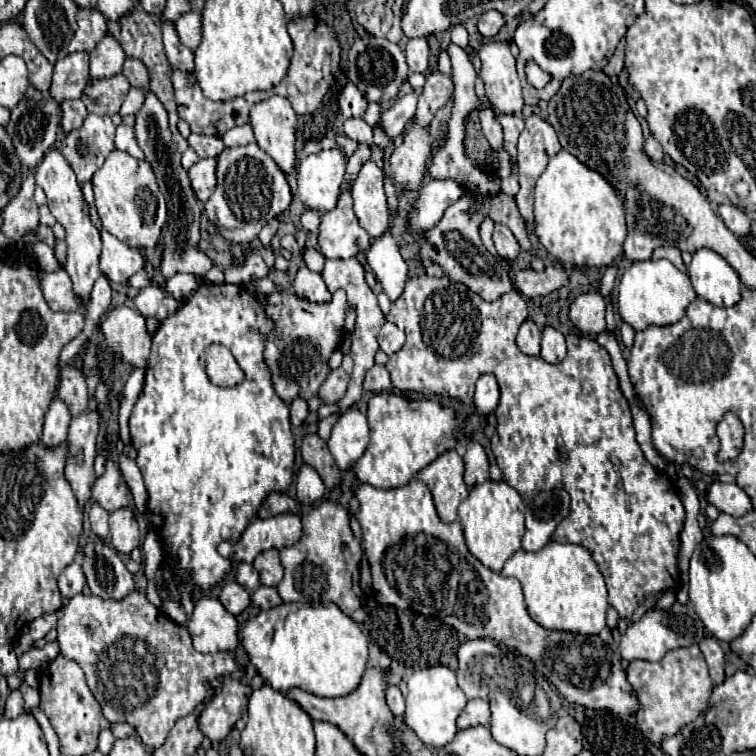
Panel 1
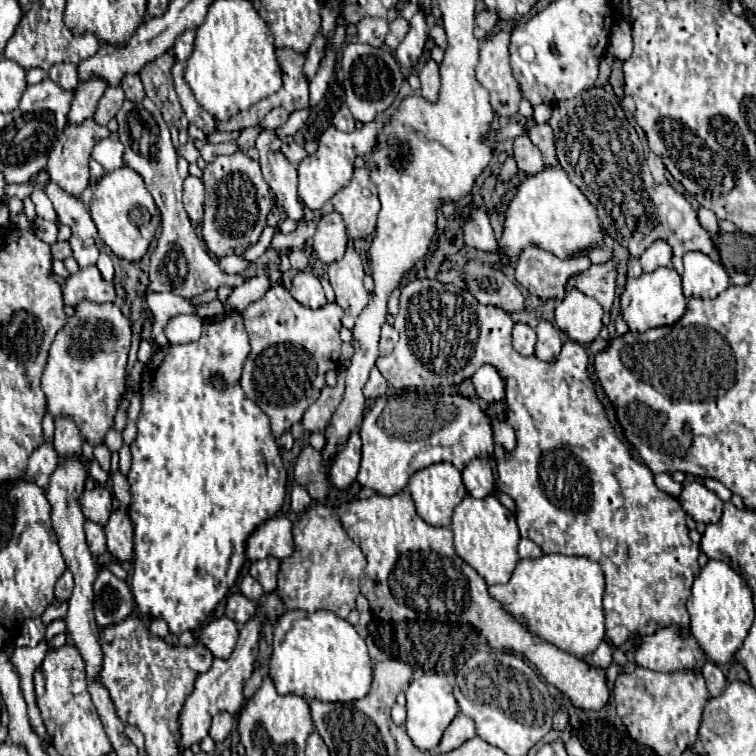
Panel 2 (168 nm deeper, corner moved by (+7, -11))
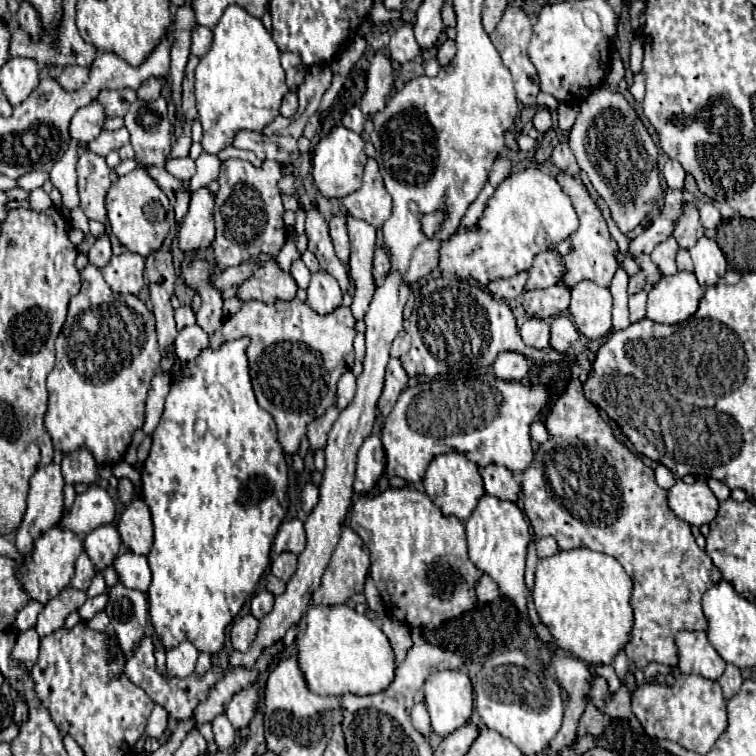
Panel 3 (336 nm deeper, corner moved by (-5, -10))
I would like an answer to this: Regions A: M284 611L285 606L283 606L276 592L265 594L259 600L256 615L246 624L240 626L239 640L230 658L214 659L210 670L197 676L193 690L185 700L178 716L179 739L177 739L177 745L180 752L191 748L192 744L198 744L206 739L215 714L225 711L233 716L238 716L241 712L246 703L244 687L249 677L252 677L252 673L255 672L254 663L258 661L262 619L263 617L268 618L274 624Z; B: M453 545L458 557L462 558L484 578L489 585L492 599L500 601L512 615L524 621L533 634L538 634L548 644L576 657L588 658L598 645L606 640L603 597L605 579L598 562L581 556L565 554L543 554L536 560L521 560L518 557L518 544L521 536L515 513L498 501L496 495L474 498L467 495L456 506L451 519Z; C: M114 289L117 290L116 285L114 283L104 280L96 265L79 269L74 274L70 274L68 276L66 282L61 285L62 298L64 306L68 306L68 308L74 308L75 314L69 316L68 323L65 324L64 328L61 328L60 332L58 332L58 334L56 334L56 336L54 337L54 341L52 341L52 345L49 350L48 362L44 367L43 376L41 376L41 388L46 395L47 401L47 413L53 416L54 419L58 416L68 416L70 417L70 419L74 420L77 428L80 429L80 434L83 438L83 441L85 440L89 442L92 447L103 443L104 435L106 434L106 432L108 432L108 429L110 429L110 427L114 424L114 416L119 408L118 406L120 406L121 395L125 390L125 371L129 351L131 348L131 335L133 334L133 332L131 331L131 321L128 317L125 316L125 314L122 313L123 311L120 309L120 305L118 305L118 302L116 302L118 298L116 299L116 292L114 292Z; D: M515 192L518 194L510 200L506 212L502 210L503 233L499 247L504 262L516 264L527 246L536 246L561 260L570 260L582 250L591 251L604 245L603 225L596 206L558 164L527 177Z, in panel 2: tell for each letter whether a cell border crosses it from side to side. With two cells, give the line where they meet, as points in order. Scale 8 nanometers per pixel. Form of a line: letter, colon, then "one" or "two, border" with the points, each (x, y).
A: one
B: two, border (520, 559), (504, 583), (489, 585)
C: two, border (115, 302), (96, 303), (91, 300), (84, 300), (75, 309)
D: one

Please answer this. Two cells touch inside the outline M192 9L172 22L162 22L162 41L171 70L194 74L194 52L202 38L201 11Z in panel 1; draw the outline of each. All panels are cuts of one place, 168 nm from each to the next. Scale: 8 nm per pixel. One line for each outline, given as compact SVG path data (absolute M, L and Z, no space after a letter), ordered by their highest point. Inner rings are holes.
M192 9L184 13L174 21L175 32L181 43L195 52L202 38L202 14L201 11Z
M162 22L162 41L171 70L194 74L194 52L181 43L172 22Z

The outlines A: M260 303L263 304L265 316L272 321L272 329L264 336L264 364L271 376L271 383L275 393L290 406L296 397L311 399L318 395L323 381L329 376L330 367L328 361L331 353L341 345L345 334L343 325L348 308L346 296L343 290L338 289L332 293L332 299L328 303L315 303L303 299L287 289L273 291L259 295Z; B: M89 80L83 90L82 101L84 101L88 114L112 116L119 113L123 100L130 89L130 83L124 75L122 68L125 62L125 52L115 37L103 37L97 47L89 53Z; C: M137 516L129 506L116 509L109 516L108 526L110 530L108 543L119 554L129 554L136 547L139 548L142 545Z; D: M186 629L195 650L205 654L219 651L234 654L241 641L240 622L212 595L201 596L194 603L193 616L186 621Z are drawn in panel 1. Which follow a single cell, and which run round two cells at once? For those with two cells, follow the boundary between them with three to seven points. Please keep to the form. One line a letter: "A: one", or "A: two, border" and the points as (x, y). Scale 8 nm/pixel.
A: one
B: two, border (121, 73), (118, 72), (106, 78), (89, 80)
C: one
D: one

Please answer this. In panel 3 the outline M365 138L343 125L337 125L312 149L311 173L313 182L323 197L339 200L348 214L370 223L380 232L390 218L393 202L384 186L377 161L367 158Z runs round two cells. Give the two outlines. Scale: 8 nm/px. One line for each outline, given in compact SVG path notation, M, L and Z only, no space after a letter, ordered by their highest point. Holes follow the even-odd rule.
M337 125L312 149L311 173L313 182L323 197L341 201L345 195L361 187L367 156L364 148L365 138L343 125Z
M367 158L361 187L345 195L340 201L348 214L370 223L380 232L385 221L390 218L393 202L384 186L377 161Z

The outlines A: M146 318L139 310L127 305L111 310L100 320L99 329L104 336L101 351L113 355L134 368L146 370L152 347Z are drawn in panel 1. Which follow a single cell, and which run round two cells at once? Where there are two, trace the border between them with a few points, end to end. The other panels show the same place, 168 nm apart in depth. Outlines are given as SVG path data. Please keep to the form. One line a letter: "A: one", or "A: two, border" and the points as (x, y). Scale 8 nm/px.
A: one

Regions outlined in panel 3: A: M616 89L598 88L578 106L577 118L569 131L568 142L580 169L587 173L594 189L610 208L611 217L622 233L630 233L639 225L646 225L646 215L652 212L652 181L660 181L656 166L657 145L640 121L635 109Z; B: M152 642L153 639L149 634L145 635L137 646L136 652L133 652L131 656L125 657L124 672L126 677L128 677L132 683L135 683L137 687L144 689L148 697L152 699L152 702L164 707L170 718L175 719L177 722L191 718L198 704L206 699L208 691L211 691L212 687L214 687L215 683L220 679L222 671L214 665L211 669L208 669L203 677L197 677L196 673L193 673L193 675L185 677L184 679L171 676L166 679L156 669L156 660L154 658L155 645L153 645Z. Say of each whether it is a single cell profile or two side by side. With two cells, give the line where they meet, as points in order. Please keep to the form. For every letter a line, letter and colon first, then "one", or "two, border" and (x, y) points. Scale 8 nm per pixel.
A: one
B: one

